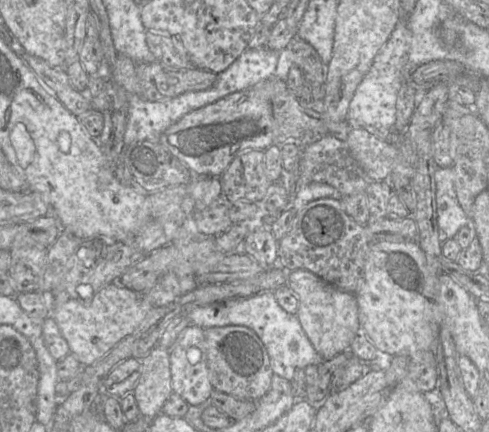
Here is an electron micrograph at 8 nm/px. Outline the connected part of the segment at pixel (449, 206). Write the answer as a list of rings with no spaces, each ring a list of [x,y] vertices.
[[[438,167],[435,171],[435,183],[437,225],[442,244],[454,239],[459,229],[471,224],[471,220],[458,202],[452,168]]]

